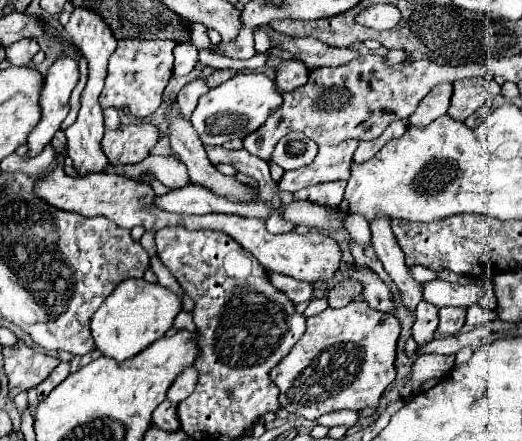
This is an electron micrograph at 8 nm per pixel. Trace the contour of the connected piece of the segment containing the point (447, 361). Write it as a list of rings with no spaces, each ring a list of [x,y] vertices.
[[[420,352],[416,362],[412,364],[410,370],[410,378],[406,380],[406,384],[400,388],[400,398],[404,402],[408,402],[412,396],[418,394],[418,390],[422,388],[424,382],[432,380],[432,378],[446,378],[446,374],[450,374],[450,370],[455,366],[455,355],[441,355],[434,353]]]

